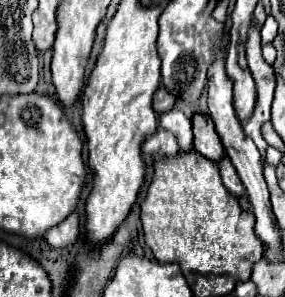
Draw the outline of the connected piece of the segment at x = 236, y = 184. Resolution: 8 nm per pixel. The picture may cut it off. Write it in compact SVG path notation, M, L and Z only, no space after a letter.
M227 156L219 162L219 172L221 172L221 178L223 178L225 188L227 188L233 196L237 196L237 198L245 196L245 188L243 188L243 184L241 184L239 176L237 176L237 170L233 168L233 164L229 162Z

